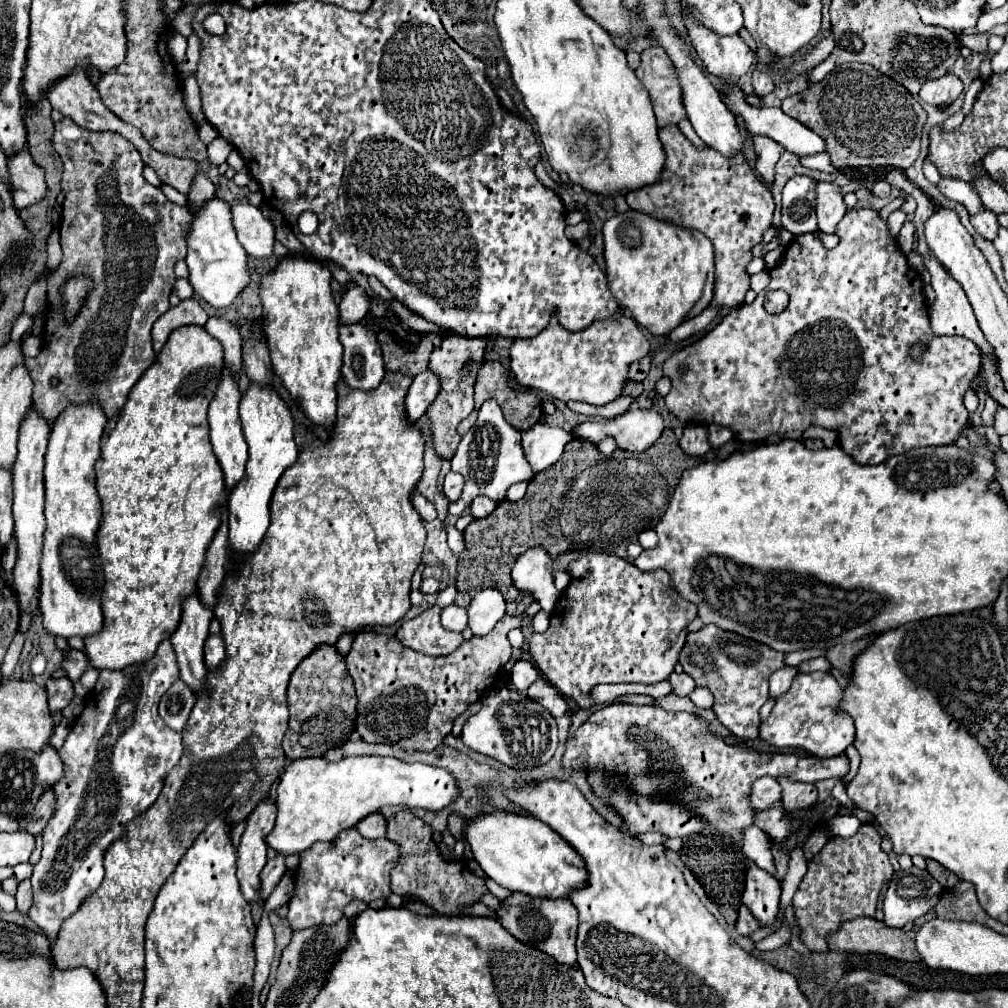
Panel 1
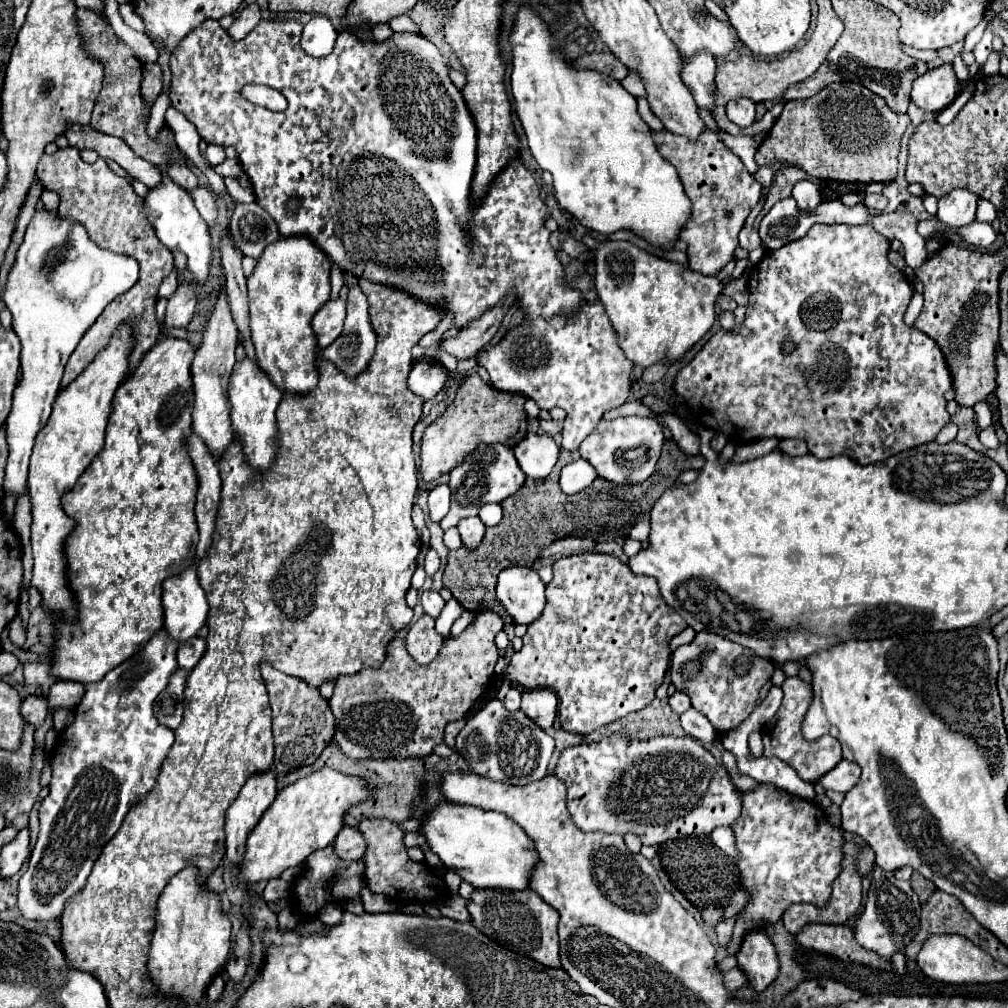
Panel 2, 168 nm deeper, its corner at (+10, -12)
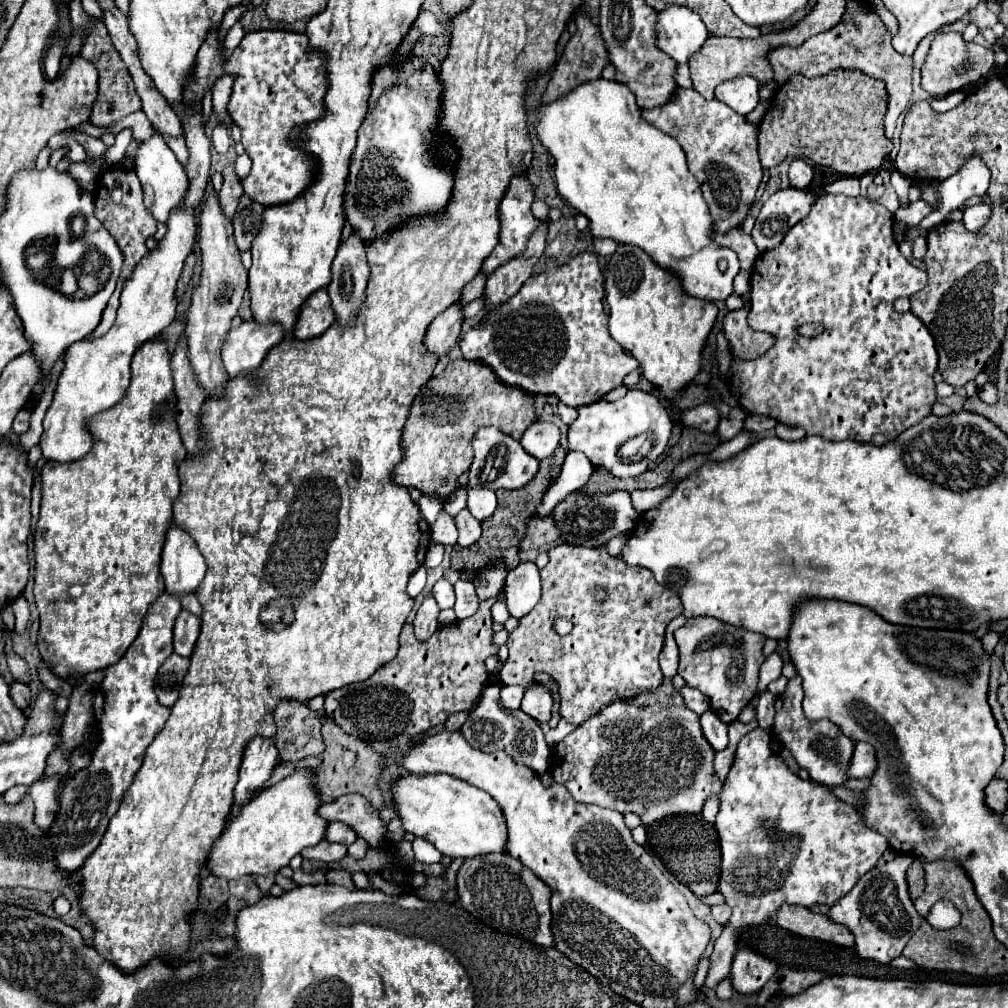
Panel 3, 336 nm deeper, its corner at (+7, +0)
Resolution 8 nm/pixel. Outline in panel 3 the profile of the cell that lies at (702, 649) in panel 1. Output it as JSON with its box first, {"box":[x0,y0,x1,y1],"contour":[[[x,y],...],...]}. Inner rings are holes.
{"box":[674,616,766,722],"contour":[[[698,616],[676,630],[674,638],[680,648],[678,674],[686,680],[686,684],[698,688],[708,698],[710,708],[722,722],[734,722],[740,710],[758,694],[760,666],[766,660],[762,652],[766,636],[744,632],[742,628],[710,616]]]}

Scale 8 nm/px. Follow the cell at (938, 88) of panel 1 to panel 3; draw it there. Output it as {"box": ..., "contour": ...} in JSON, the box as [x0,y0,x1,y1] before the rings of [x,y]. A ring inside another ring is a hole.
{"box":[922,32,994,98],"contour":[[[942,32],[934,38],[928,58],[922,66],[922,88],[934,98],[942,98],[950,92],[962,90],[964,86],[986,78],[988,72],[992,70],[992,66],[994,66],[994,52],[990,48],[982,48],[974,42],[966,44],[958,32]]]}

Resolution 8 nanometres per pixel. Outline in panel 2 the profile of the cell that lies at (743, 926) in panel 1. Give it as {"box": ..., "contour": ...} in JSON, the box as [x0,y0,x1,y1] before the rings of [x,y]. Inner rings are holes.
{"box":[715,920,735,946],"contour":[[[721,920],[717,926],[715,926],[715,932],[717,932],[717,940],[721,946],[727,946],[729,940],[731,940],[731,934],[733,934],[733,926],[735,926],[735,920]]]}

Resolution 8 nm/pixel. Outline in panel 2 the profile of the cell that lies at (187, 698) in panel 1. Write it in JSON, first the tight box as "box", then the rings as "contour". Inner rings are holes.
{"box":[153,668,187,730],"contour":[[[177,668],[171,674],[167,688],[157,696],[157,700],[153,704],[153,710],[155,710],[155,716],[159,718],[159,722],[169,726],[171,730],[175,730],[181,724],[181,718],[183,718],[185,678],[187,678],[187,672]]]}

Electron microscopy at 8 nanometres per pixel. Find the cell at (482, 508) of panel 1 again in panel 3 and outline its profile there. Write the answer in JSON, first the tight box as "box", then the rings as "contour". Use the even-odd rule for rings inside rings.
{"box":[454,508,482,546],"contour":[[[464,508],[456,518],[454,518],[456,526],[458,526],[458,544],[460,546],[472,546],[478,542],[478,538],[482,536],[482,526],[480,526],[480,520],[476,520],[468,508]]]}

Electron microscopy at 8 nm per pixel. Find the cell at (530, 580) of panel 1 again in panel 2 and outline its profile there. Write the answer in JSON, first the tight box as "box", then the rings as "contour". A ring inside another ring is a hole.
{"box":[497,566,545,624],"contour":[[[513,566],[499,574],[497,598],[515,624],[531,624],[545,608],[545,584],[535,570]]]}

